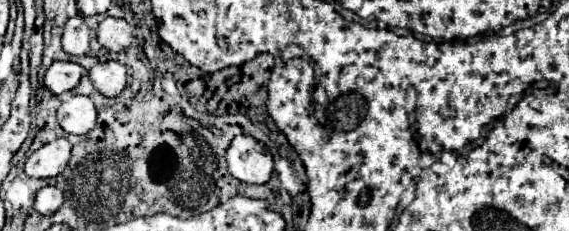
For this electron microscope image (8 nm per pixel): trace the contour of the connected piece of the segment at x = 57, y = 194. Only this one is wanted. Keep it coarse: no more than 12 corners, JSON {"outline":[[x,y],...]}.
{"outline":[[42,187],[36,193],[34,209],[52,215],[64,197],[56,187]]}

